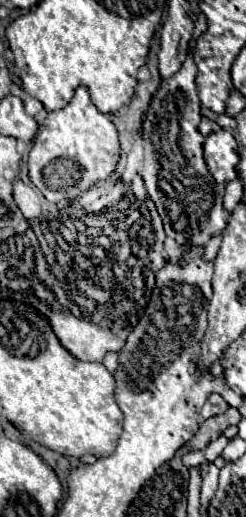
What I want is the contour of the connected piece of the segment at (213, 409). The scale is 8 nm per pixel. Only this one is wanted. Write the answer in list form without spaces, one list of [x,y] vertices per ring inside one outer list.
[[[210,394],[208,400],[206,400],[206,404],[202,406],[200,416],[202,416],[204,420],[208,420],[208,418],[212,418],[212,416],[224,414],[228,408],[230,408],[230,406],[226,404],[226,400],[224,400],[222,396],[218,396],[218,394]]]

